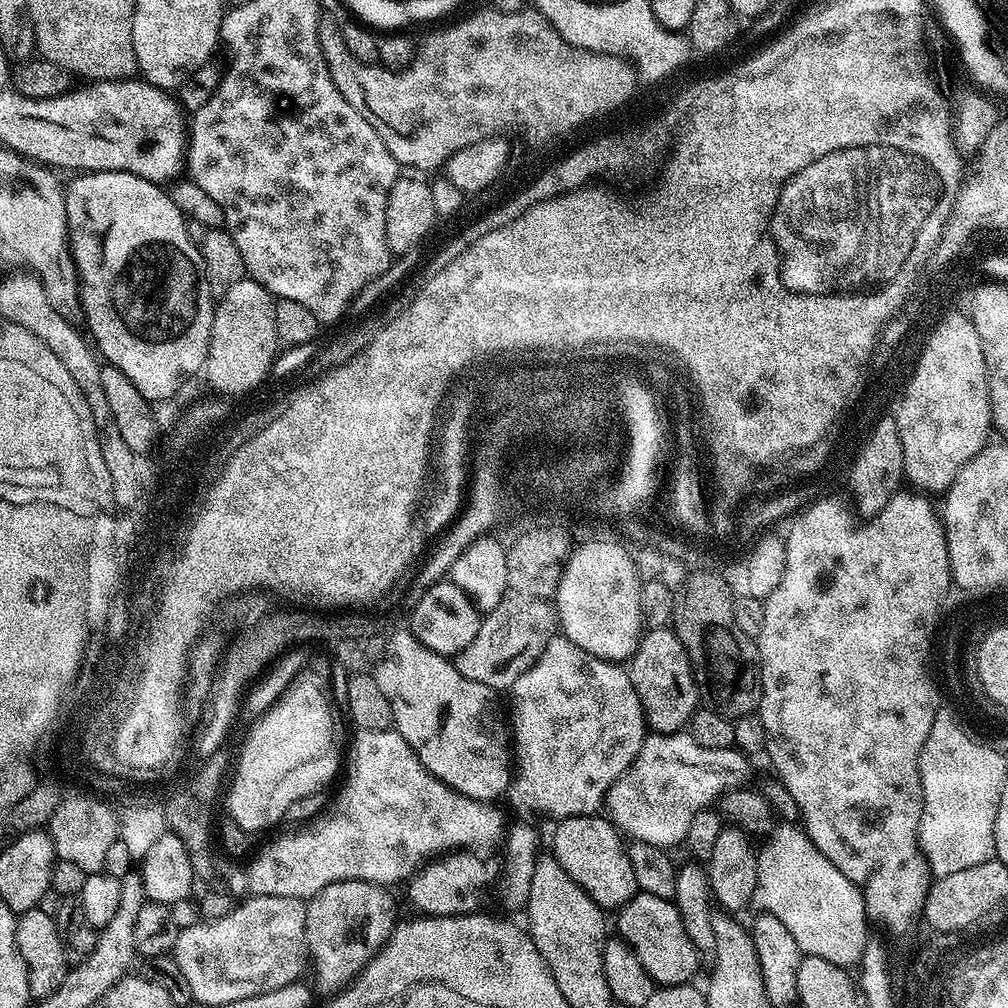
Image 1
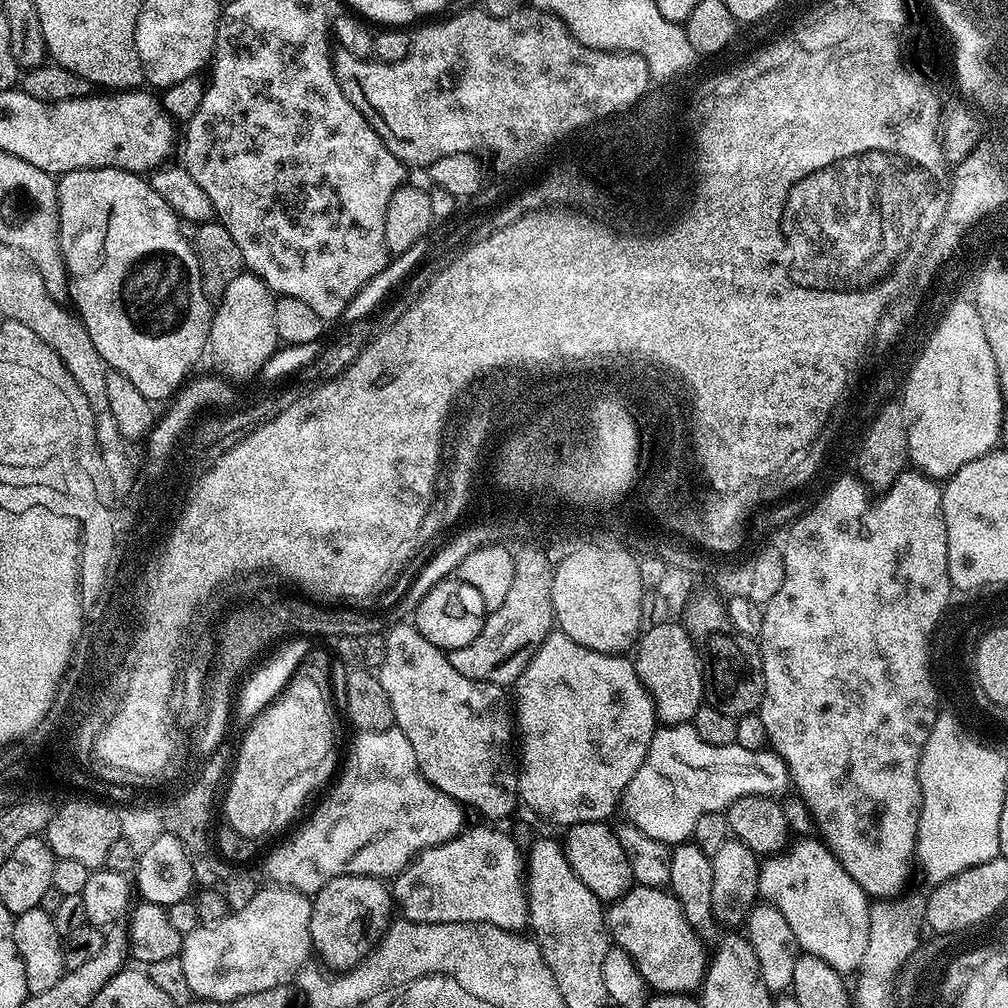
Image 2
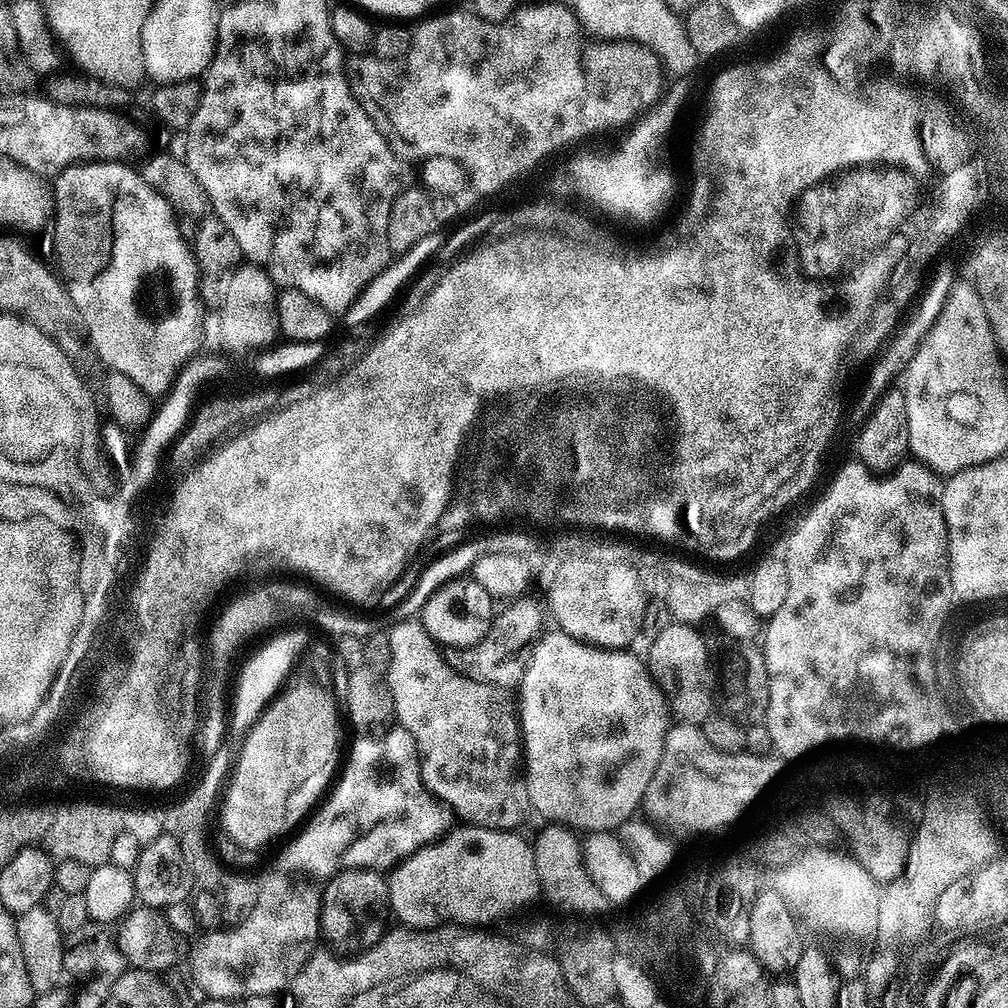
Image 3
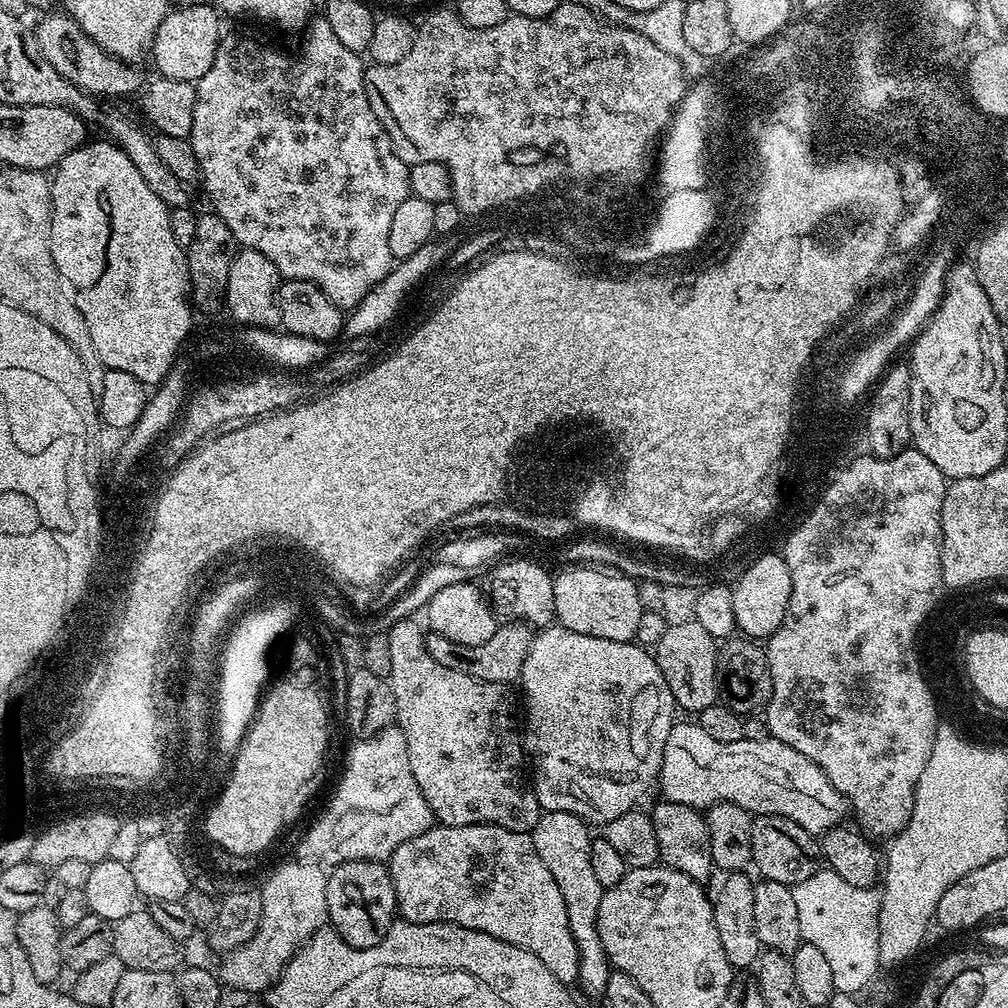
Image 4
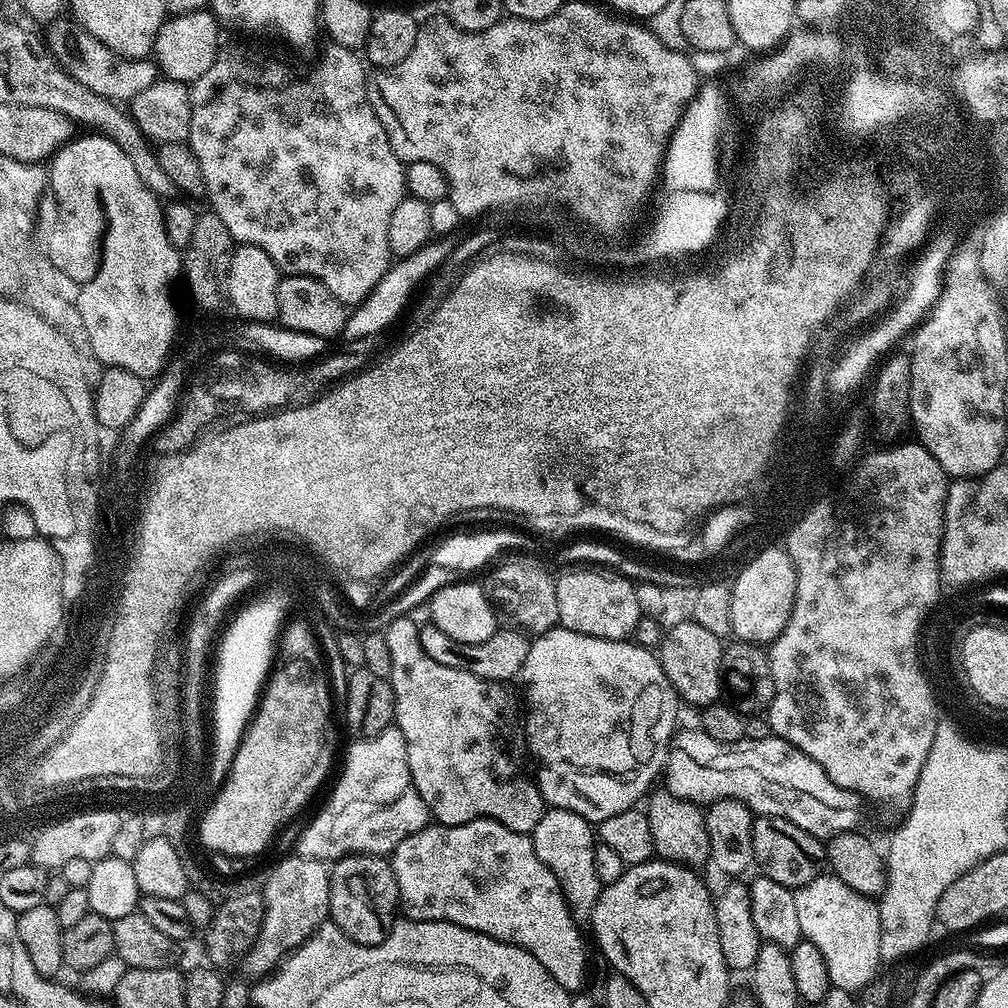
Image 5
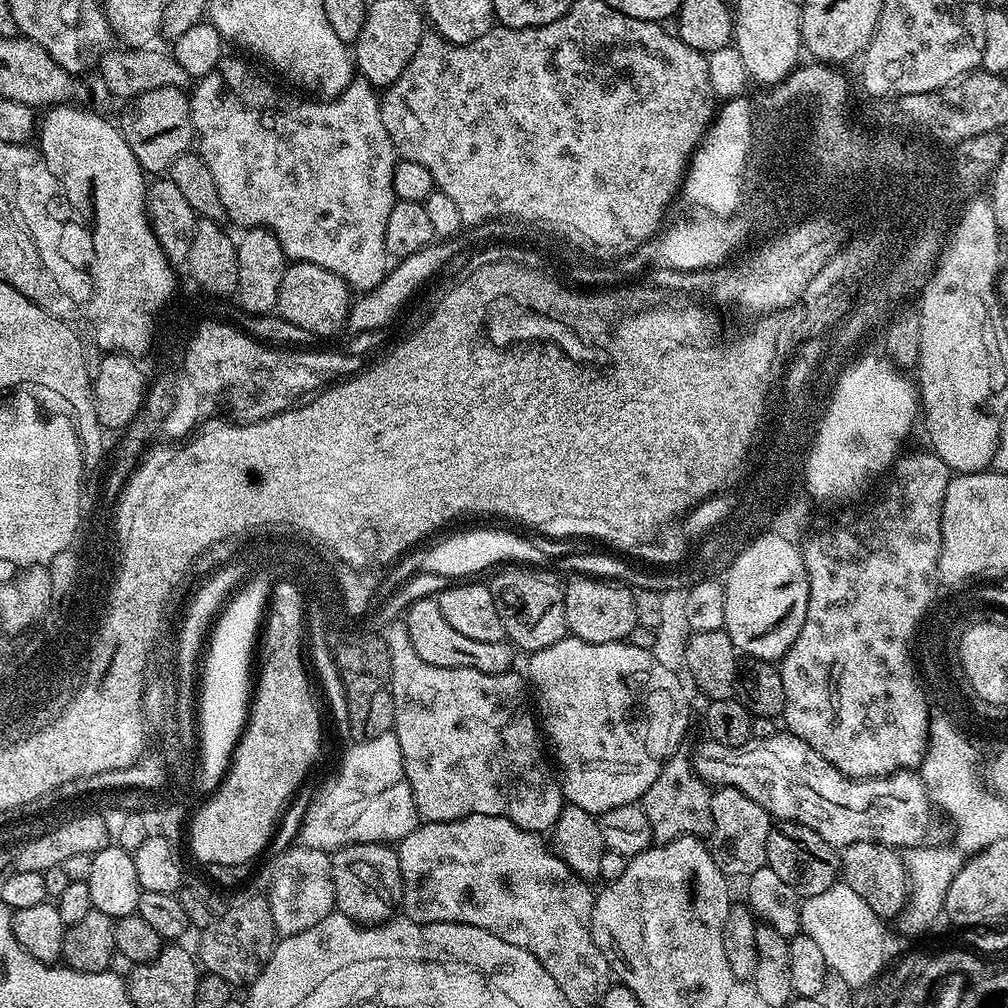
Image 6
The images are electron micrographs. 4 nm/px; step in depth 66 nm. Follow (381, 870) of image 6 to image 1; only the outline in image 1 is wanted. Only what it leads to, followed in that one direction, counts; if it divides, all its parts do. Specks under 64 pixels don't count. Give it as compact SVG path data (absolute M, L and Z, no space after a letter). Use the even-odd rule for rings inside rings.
M343 880L326 886L318 894L314 894L306 904L306 942L310 964L316 967L316 976L324 988L340 990L352 983L360 971L372 961L372 957L380 951L380 947L388 940L388 935L398 923L396 904L387 887L371 884L365 880Z

